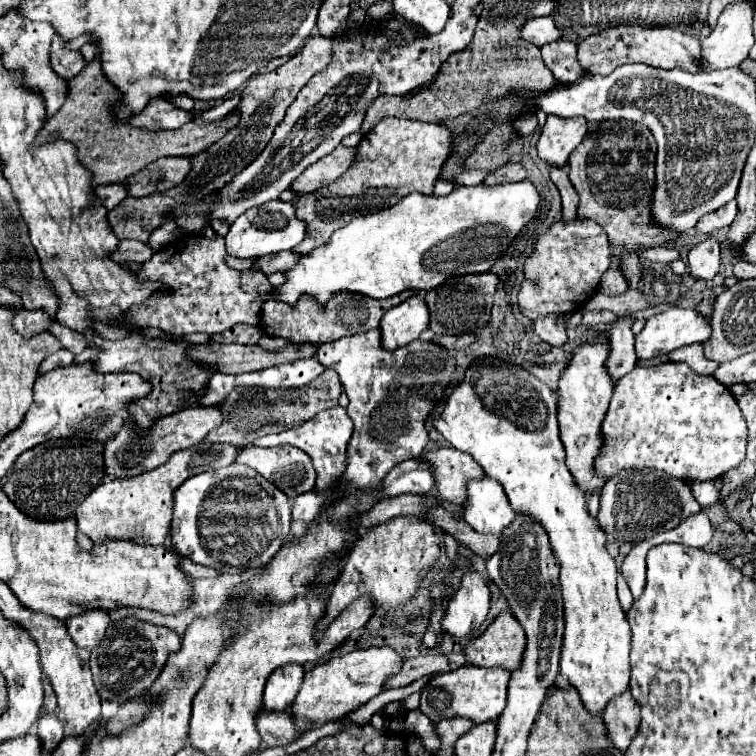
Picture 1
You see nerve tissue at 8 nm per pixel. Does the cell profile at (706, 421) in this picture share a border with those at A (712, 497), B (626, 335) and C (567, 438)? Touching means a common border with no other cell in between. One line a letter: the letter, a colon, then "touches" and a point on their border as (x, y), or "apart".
A: touches (703, 480)
B: touches (626, 374)
C: touches (602, 436)

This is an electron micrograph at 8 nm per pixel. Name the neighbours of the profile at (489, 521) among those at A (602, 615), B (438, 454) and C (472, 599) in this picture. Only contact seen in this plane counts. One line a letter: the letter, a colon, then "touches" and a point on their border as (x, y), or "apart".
A: touches (503, 490)
B: touches (465, 487)
C: apart

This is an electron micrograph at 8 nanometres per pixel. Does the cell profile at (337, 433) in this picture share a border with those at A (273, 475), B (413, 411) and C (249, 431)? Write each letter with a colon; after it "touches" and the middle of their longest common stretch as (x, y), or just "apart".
A: touches (297, 448)
B: touches (348, 445)
C: touches (296, 426)

